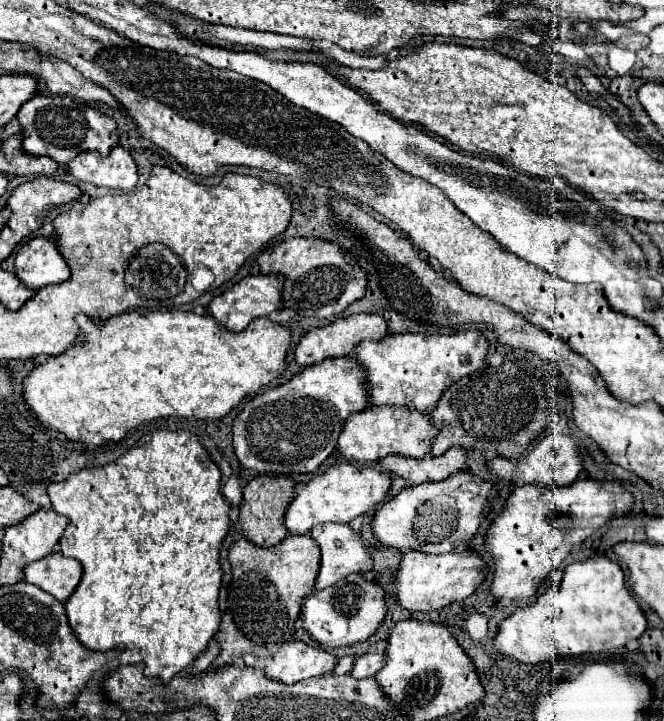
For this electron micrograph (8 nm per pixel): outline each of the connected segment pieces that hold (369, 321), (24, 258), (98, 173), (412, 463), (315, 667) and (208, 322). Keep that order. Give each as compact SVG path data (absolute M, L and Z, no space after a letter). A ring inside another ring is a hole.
M352 314L348 318L338 318L336 322L324 326L324 328L314 328L306 332L296 346L296 362L300 366L312 366L328 358L342 358L348 356L362 340L382 340L388 334L388 324L382 314Z
M32 238L16 254L16 274L32 290L60 284L70 278L70 268L58 252L56 238Z
M114 146L106 158L82 152L68 164L68 172L78 180L120 190L132 190L138 182L136 162L122 146Z
M450 448L442 456L424 456L424 458L408 458L408 456L386 456L380 460L388 472L402 476L410 486L422 482L438 482L448 476L466 470L466 450Z
M286 642L280 646L278 654L270 658L260 658L254 654L244 654L242 658L246 666L260 668L266 672L268 678L280 680L284 684L296 684L306 678L326 676L334 670L338 662L338 658L332 652L316 646L308 646L304 642L296 642L296 644Z
M180 310L126 312L112 316L104 326L90 322L88 316L78 316L76 322L84 342L68 348L60 356L52 356L46 364L36 366L24 380L24 398L44 426L66 434L70 440L94 446L102 446L104 442L120 442L128 430L154 418L226 416L246 396L256 394L262 386L286 372L286 356L292 344L290 330L268 318L256 318L242 332L222 328L210 314L198 316L194 312Z

